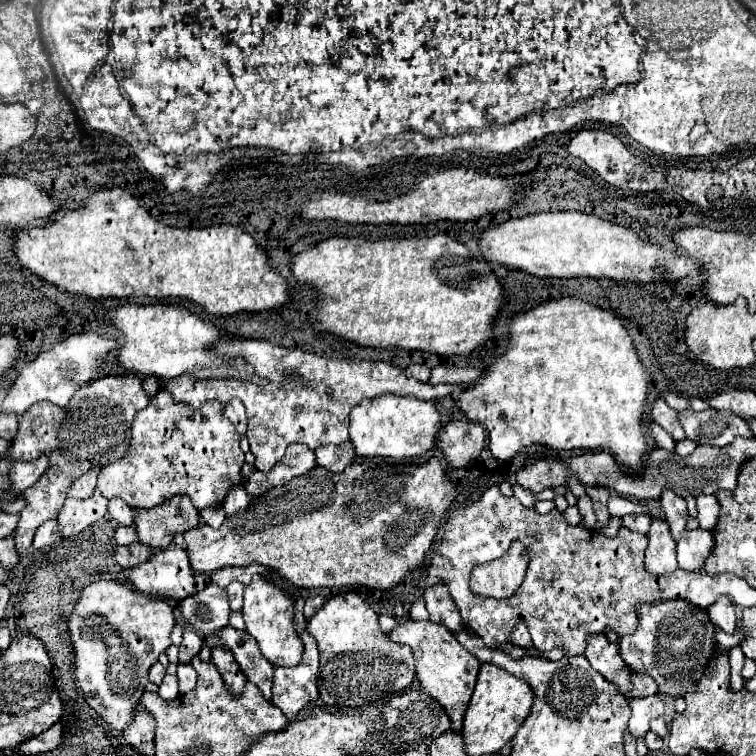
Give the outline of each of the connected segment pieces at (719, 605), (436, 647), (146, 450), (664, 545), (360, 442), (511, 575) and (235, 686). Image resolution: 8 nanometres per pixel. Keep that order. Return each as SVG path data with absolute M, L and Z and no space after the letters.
M721 596L715 604L711 604L707 608L709 618L715 622L715 626L719 626L721 630L725 630L727 634L733 634L737 628L737 616L735 616L735 608L733 602L727 596Z
M415 620L399 622L397 628L393 628L387 636L393 642L407 644L411 648L415 656L415 672L417 672L421 690L429 694L431 698L435 698L445 708L451 720L451 732L461 732L463 716L465 716L465 710L469 706L469 700L477 682L477 672L479 672L481 662L457 642L453 632L429 620L427 622L415 622Z
M159 390L149 406L139 412L139 416L133 422L133 438L129 444L127 454L105 466L99 474L97 488L105 498L123 498L131 508L155 508L175 494L185 494L191 498L191 502L203 510L207 506L219 506L223 504L225 494L231 486L241 482L241 466L243 466L243 450L239 448L239 434L235 424L231 424L223 416L223 404L219 402L207 402L203 410L187 408L185 404L175 404L171 394L165 390Z
M653 520L649 528L649 546L645 552L645 566L651 574L669 574L677 568L675 548L677 542L671 536L665 520Z
M383 394L375 400L363 400L359 406L351 410L351 426L349 440L357 452L357 456L385 456L385 458L417 458L435 446L435 434L439 432L439 412L433 402L425 402L409 396Z
M515 540L501 558L487 564L479 564L473 570L471 590L481 596L509 598L523 582L527 564L527 550L523 548L523 544L519 544L519 540Z
M213 648L211 650L211 660L219 668L219 672L221 672L223 680L225 680L225 686L229 686L231 692L239 694L243 690L247 678L243 676L239 664L235 662L233 652L231 650L225 650L225 648Z

